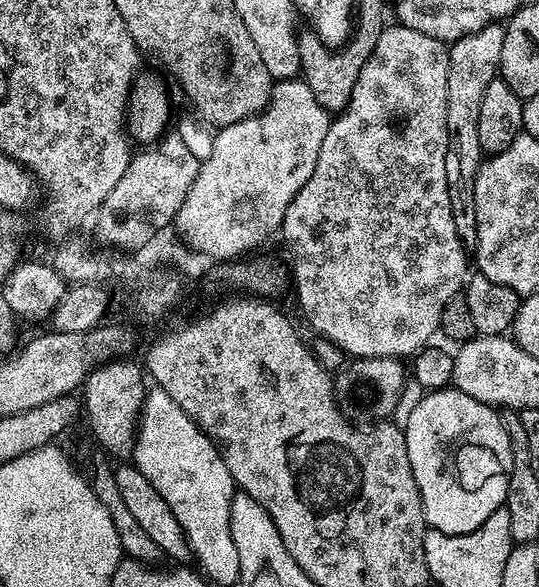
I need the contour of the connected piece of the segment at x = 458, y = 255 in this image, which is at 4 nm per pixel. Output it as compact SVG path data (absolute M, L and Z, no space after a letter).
M401 27L383 28L380 39L376 43L376 47L372 51L372 55L364 63L364 67L360 71L360 79L356 79L356 87L352 89L350 101L346 104L346 108L337 114L331 120L328 127L328 135L324 135L324 143L320 147L320 159L316 159L316 171L312 171L312 179L308 179L308 183L304 183L304 187L300 187L300 191L296 195L296 199L292 199L292 203L288 203L288 211L282 220L280 237L286 240L286 245L290 248L290 253L294 256L294 281L292 277L292 289L298 292L298 305L302 308L304 316L310 320L310 325L319 334L319 338L328 340L338 346L343 352L359 357L397 357L399 359L409 358L418 352L427 344L426 341L433 333L439 332L438 324L440 323L440 315L444 311L446 304L456 296L463 292L464 282L468 276L466 270L466 253L460 235L456 231L456 223L452 219L452 199L448 199L448 175L444 175L444 155L448 155L448 127L446 126L446 88L448 87L448 59L450 58L447 46L436 40L434 37L424 35L420 31L412 31Z

